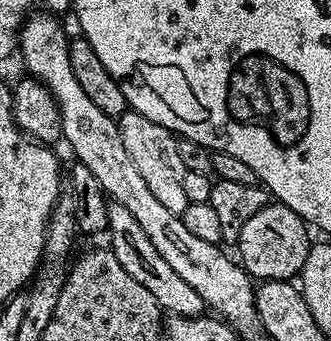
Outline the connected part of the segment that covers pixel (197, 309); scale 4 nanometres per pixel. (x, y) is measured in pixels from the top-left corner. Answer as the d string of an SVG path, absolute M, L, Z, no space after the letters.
M111 202L107 211L109 220L106 233L111 234L109 248L113 252L113 256L117 256L121 268L125 268L125 272L129 272L129 276L133 276L133 280L137 280L137 284L149 288L149 292L153 292L160 307L168 315L181 318L200 317L205 310L205 303L201 300L201 296L197 296L197 291L190 284L185 284L185 280L181 280L181 276L177 276L177 272L173 272L173 268L169 268L169 263L161 257L161 252L157 252L157 248L153 248L153 240L149 240L149 236L145 236L141 224L137 224L136 218L116 202Z

